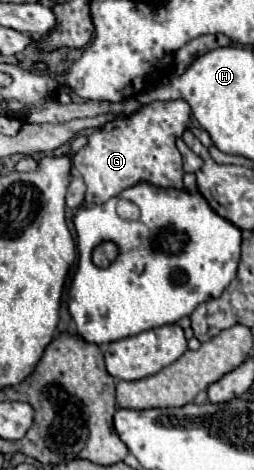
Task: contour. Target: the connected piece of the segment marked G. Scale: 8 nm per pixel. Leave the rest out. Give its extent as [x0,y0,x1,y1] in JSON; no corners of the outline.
[75,100,191,204]

